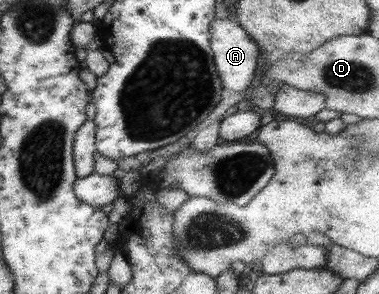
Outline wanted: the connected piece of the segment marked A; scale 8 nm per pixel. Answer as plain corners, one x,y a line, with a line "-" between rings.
215,17
210,26
210,45
221,86
228,89
230,93
248,91
252,80
256,78
256,65
260,50
246,30
232,19

